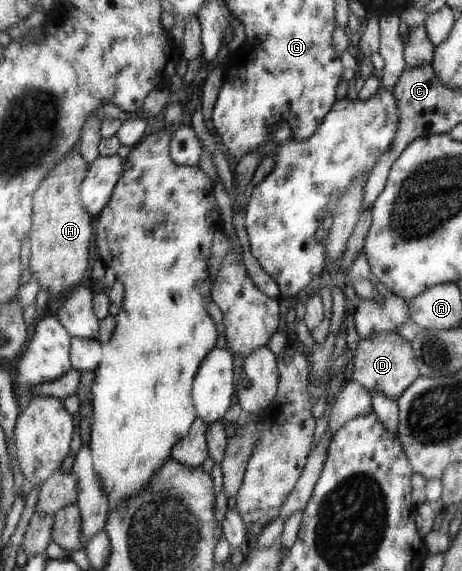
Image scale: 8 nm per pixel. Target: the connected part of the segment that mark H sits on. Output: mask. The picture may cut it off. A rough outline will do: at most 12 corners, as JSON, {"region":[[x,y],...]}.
{"region":[[71,148],[33,195],[29,270],[49,300],[88,270],[89,163]]}

